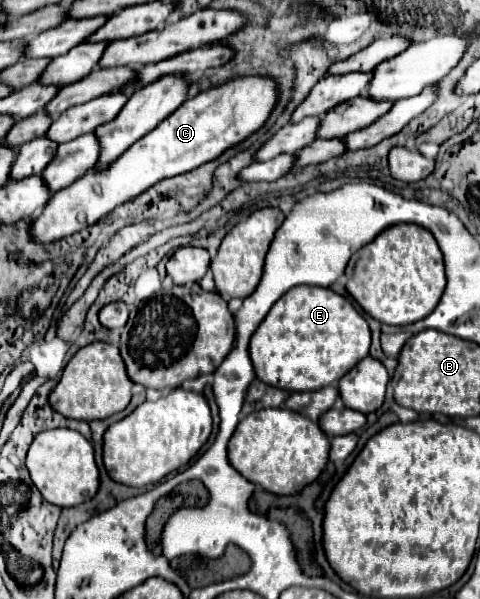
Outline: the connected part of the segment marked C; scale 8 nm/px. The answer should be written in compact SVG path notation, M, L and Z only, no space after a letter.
M260 75L240 77L226 85L198 93L196 97L184 101L150 135L136 141L108 169L86 173L84 177L74 181L74 185L54 193L48 205L44 207L42 215L30 225L28 229L30 241L38 245L48 245L68 235L74 235L84 227L94 225L116 205L130 201L138 193L146 191L150 185L166 177L188 173L190 169L196 169L198 165L216 159L228 147L238 145L240 141L250 137L256 129L260 129L266 123L276 101L278 101L276 83Z

